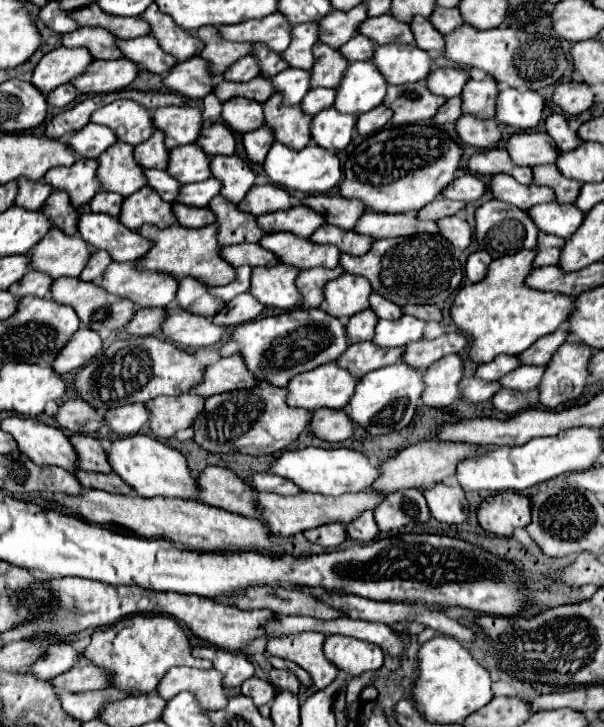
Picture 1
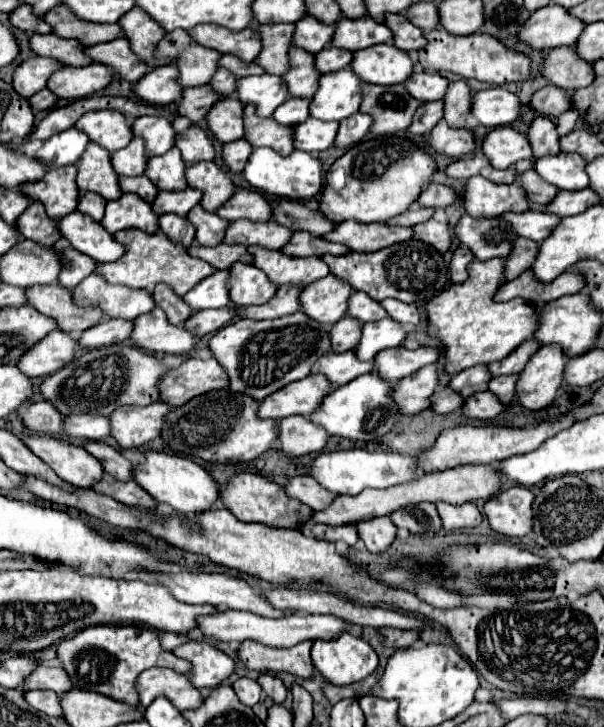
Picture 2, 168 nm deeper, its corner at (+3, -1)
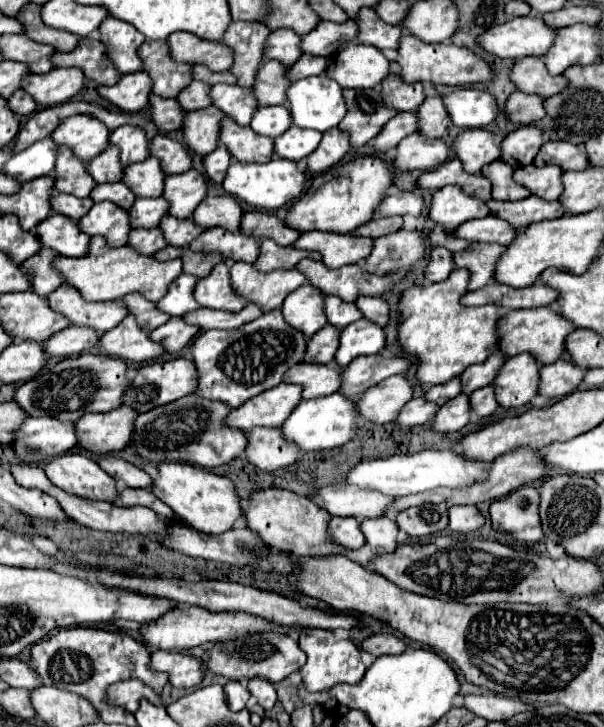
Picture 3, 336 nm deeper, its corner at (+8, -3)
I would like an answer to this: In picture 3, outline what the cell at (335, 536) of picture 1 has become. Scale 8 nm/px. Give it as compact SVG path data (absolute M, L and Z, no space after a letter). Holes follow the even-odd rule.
M332 517L330 533L334 543L344 549L360 549L366 543L364 533L360 531L360 521L356 521L354 517Z

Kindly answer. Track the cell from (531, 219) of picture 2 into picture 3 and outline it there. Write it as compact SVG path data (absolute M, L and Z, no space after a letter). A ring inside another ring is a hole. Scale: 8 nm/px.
M492 215L484 219L470 219L468 223L456 227L456 231L452 233L458 239L466 239L470 243L498 243L498 245L508 245L516 237L514 227Z

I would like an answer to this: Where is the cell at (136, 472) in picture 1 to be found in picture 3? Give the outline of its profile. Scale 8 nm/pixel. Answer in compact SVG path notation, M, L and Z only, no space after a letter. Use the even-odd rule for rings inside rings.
M160 463L158 479L154 479L152 487L154 495L160 499L192 529L208 535L218 535L234 527L234 523L242 517L240 497L236 493L236 485L228 477L214 475L206 469L192 467L188 463Z

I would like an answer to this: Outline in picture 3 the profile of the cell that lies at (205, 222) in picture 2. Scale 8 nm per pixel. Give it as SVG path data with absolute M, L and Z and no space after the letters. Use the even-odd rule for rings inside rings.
M170 215L160 219L158 227L164 231L164 239L168 239L168 245L174 245L174 247L190 245L190 241L204 231L204 227L198 227L190 219L174 219Z

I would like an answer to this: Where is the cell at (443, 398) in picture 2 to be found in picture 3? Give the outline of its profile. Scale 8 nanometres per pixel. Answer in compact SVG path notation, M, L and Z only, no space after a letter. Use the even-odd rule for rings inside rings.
M410 399L404 405L404 411L400 411L398 419L394 421L398 427L416 427L430 421L436 413L436 405L426 399Z

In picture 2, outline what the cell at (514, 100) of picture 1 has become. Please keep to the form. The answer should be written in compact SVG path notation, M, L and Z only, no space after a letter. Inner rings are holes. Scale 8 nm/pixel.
M491 87L475 93L471 113L485 127L511 125L521 113L521 99L503 87Z

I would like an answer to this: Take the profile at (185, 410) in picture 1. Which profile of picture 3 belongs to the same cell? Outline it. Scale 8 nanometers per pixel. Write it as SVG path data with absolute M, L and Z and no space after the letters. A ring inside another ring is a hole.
M118 407L108 413L88 413L76 421L76 435L80 447L92 455L106 455L128 445L136 411Z

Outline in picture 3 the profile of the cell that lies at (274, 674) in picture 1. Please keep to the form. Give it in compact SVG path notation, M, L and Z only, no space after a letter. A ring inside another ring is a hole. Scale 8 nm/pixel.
M250 679L248 681L248 691L258 699L258 705L270 711L276 703L276 689L270 681L264 679Z

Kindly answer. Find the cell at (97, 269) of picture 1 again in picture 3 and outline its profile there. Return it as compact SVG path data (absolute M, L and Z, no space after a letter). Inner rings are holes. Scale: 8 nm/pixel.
M42 247L36 255L32 255L20 265L24 275L28 275L28 281L32 283L32 291L36 291L40 297L50 295L52 289L62 285L62 277L52 269L54 257L58 257L58 253L52 253L52 249Z

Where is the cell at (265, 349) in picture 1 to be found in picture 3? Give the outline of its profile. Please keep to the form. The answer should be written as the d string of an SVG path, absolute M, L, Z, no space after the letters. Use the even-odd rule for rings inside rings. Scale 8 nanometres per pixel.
M270 311L264 313L260 319L254 319L238 329L230 329L230 331L202 331L194 343L192 343L192 361L196 363L198 369L198 387L196 387L196 395L204 397L204 399L212 399L212 401L222 401L228 407L240 407L244 401L256 397L258 393L276 387L278 383L282 383L284 373L292 367L302 363L306 353L306 339L300 331L292 329L284 319L282 313Z

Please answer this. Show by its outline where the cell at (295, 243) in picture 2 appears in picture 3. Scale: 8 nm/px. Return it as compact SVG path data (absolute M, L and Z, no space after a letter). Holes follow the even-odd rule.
M262 239L260 255L256 259L256 269L258 271L274 271L276 267L294 267L304 257L320 259L318 253L298 251L294 247L280 247L272 239Z

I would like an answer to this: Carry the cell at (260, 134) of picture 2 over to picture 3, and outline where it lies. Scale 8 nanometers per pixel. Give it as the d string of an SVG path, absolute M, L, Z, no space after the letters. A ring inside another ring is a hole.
M230 117L220 121L218 141L230 151L230 155L242 163L266 163L274 155L272 139L256 135L250 127L236 125Z

